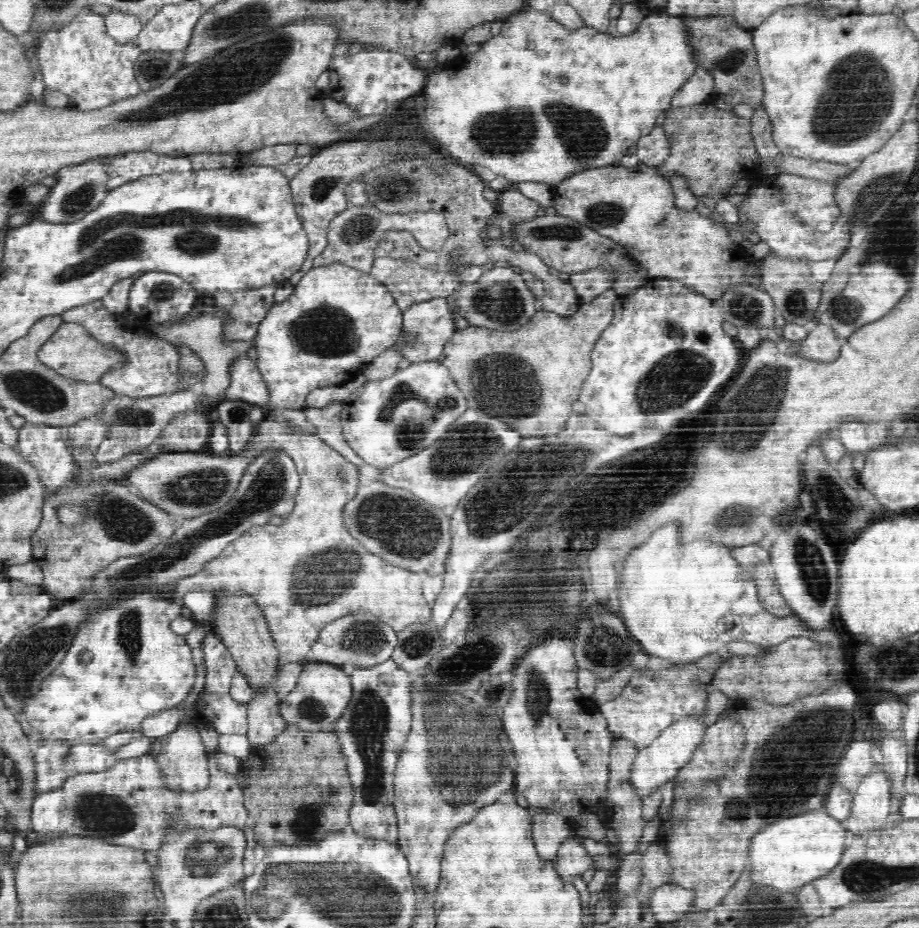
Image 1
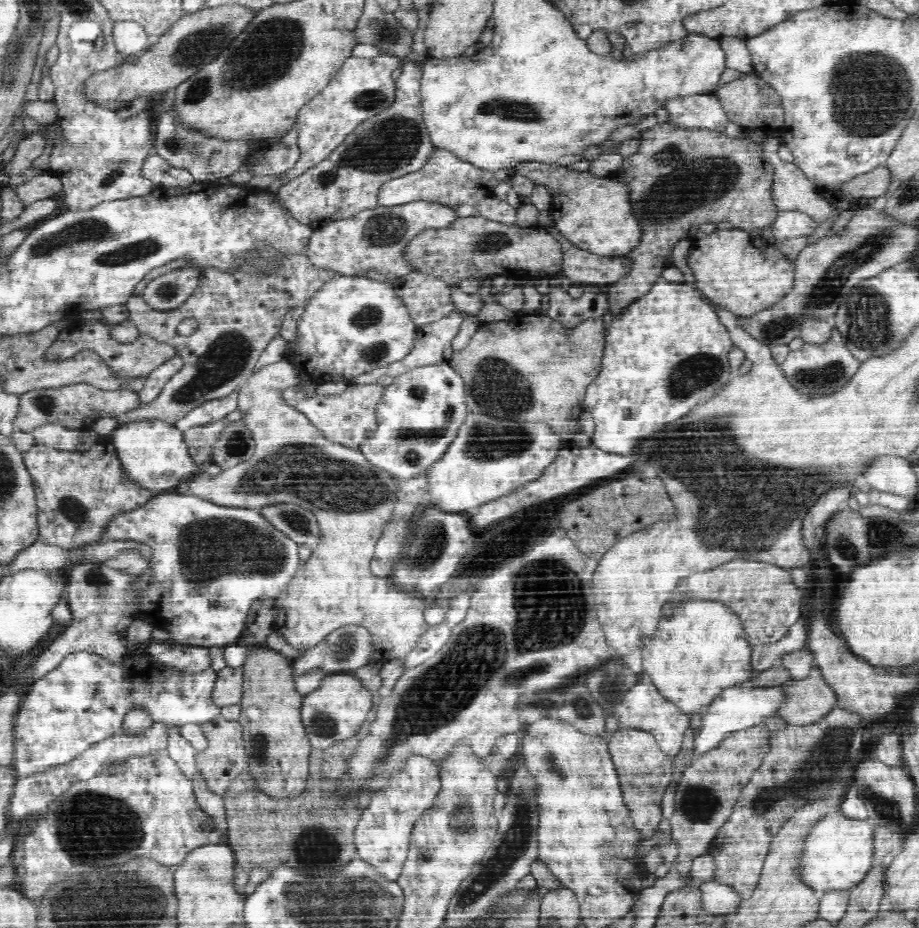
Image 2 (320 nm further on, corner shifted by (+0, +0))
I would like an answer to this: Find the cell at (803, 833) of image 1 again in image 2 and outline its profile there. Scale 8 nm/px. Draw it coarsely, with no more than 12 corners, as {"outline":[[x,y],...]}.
{"outline":[[828,811],[806,840],[819,898],[860,885],[875,864],[872,823]]}

